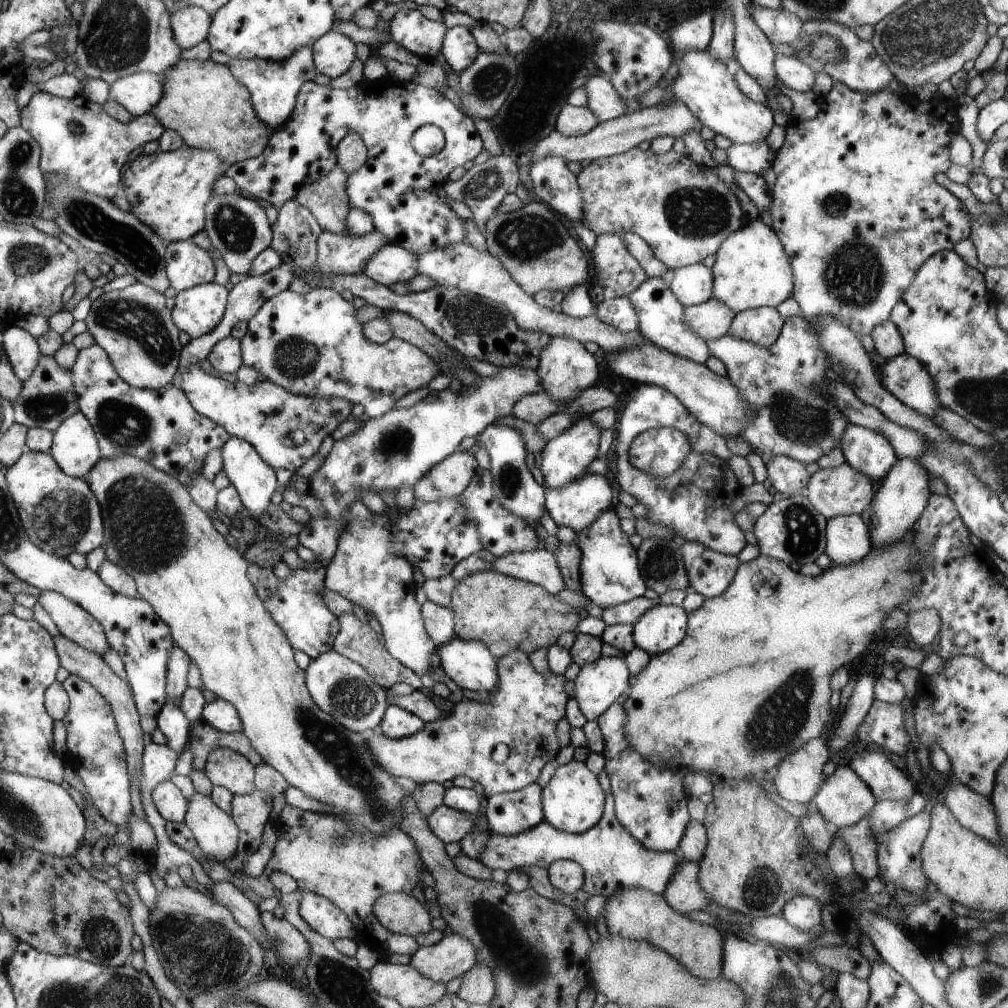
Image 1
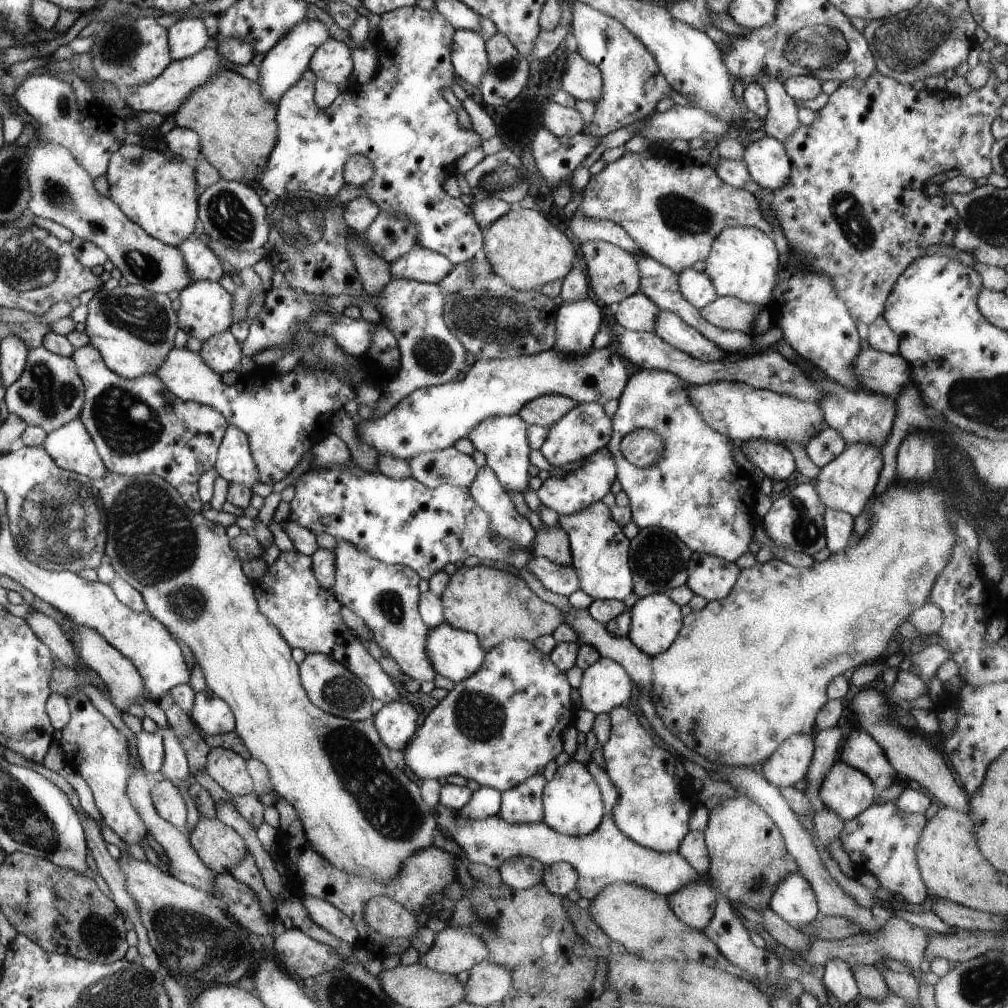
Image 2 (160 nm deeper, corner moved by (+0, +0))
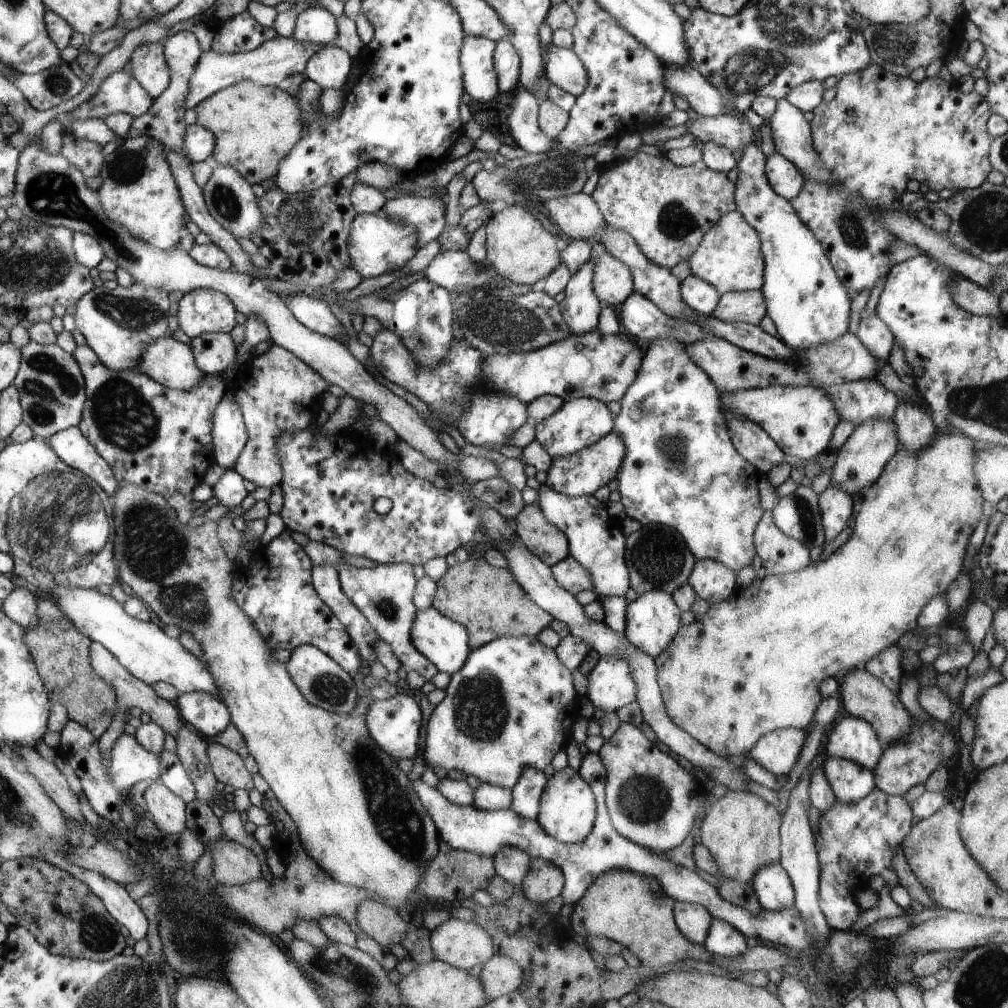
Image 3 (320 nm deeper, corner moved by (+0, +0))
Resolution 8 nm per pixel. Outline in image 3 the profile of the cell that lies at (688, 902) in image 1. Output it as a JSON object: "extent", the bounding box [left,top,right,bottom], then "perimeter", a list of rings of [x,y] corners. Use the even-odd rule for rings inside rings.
{"extent":[675,902,712,946],"perimeter":[[[675,902],[675,922],[679,930],[692,942],[703,946],[710,933],[712,919],[711,911],[706,906],[690,902]]]}

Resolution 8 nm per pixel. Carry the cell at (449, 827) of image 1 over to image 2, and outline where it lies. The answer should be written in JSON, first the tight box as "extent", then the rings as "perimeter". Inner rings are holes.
{"extent":[456,787,502,820],"perimeter":[[[491,787],[476,790],[467,806],[456,811],[456,818],[482,820],[499,814],[502,809],[502,792]]]}

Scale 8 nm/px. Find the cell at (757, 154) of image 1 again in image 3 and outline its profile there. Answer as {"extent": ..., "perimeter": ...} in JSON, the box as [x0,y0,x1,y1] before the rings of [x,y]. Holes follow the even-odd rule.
{"extent":[765,150,804,201],"perimeter":[[[778,150],[765,156],[766,178],[774,192],[790,201],[796,198],[804,186],[804,176],[788,158],[784,158]]]}

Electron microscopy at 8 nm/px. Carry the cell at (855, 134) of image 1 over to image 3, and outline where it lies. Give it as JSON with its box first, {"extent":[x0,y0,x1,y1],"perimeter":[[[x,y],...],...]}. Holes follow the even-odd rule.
{"extent":[790,64,993,295],"perimeter":[[[872,64],[866,70],[844,74],[838,80],[834,100],[818,104],[812,111],[814,118],[809,123],[814,150],[820,154],[820,162],[824,162],[830,182],[820,184],[812,178],[804,178],[800,194],[792,198],[790,204],[800,221],[823,246],[842,286],[847,292],[852,290],[858,295],[863,290],[872,292],[876,282],[888,276],[893,267],[888,258],[890,244],[900,240],[894,232],[888,232],[888,228],[876,216],[876,210],[900,210],[904,214],[916,216],[918,222],[936,232],[947,232],[952,222],[948,214],[924,208],[908,210],[900,204],[900,196],[914,179],[920,183],[930,183],[937,192],[945,187],[956,191],[981,186],[993,170],[988,160],[993,139],[987,132],[987,121],[993,113],[986,98],[975,91],[961,92],[956,84],[948,84],[940,75],[938,78],[926,77],[922,82],[914,82],[910,77],[896,76]]]}

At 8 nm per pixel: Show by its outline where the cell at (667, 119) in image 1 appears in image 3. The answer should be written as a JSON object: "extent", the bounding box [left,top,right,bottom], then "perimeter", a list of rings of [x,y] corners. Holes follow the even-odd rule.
{"extent":[686,116,755,150],"perimeter":[[[698,116],[686,122],[688,132],[706,144],[714,142],[728,150],[744,150],[746,144],[755,142],[754,130],[747,118],[742,116]]]}

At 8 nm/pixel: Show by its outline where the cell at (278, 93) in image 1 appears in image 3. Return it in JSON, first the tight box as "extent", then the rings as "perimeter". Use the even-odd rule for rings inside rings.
{"extent":[292,8,338,46],"perimeter":[[[308,8],[298,14],[292,38],[296,38],[300,44],[310,46],[334,45],[338,38],[336,21],[326,8]]]}

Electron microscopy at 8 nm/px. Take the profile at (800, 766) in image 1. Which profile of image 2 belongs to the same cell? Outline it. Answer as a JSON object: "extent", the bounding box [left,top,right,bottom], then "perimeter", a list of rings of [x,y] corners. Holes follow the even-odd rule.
{"extent":[762,734,814,790],"perimeter":[[[813,734],[790,737],[762,766],[762,775],[778,790],[786,790],[806,778],[814,756]]]}

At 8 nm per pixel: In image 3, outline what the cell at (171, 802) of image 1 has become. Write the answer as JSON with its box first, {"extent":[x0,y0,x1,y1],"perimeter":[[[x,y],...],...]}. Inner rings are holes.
{"extent":[144,782,186,835],"perimeter":[[[160,782],[152,783],[144,792],[144,804],[146,805],[145,812],[149,812],[157,827],[166,835],[182,833],[186,826],[186,802],[171,792],[166,786]]]}

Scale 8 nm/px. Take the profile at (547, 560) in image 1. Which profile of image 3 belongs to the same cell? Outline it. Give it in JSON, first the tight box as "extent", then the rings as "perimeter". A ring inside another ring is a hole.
{"extent":[551,556,594,596],"perimeter":[[[571,556],[553,565],[551,575],[554,576],[554,580],[558,582],[561,588],[574,596],[584,590],[594,591],[588,570]]]}

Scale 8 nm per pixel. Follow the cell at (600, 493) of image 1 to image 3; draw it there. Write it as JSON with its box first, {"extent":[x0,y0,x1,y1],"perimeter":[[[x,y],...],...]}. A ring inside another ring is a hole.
{"extent":[545,431,627,498],"perimeter":[[[615,431],[602,438],[593,446],[580,450],[568,458],[552,459],[552,465],[547,471],[548,479],[545,485],[552,492],[560,492],[568,498],[576,498],[586,495],[594,495],[600,486],[606,486],[614,478],[616,472],[623,467],[623,459],[627,455],[627,446]]]}

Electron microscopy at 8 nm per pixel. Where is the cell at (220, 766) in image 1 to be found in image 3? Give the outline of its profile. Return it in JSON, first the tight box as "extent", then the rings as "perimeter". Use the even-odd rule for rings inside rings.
{"extent":[208,743,254,791],"perimeter":[[[219,743],[208,744],[208,759],[211,770],[217,779],[234,790],[251,791],[254,782],[250,780],[243,757]]]}

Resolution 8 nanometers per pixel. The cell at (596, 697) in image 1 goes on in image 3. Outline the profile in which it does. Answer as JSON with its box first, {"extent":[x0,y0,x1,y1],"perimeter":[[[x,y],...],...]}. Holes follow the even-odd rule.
{"extent":[585,656,638,713],"perimeter":[[[602,656],[587,678],[588,692],[585,696],[594,705],[595,709],[601,709],[606,713],[617,711],[623,706],[636,701],[638,697],[638,684],[635,683],[630,664],[622,656]]]}

